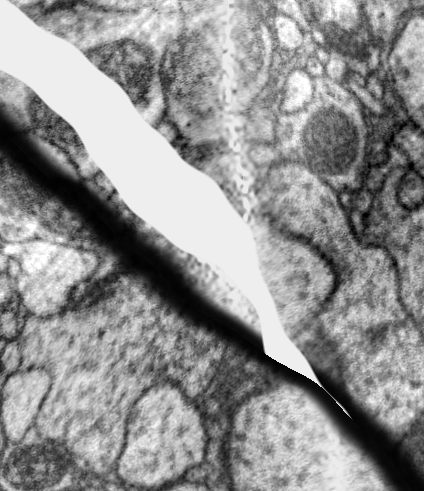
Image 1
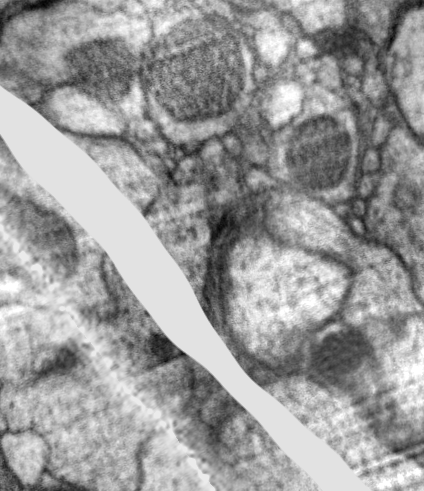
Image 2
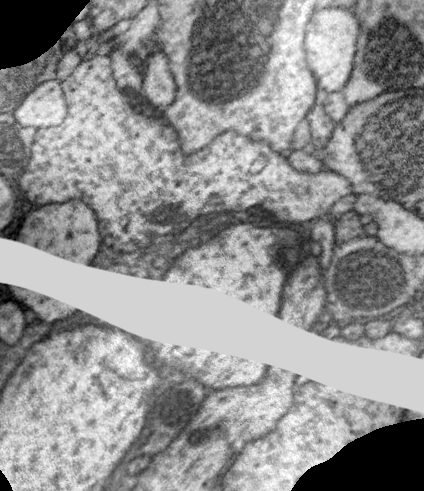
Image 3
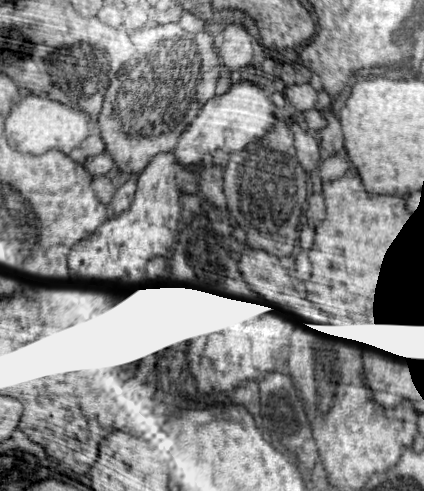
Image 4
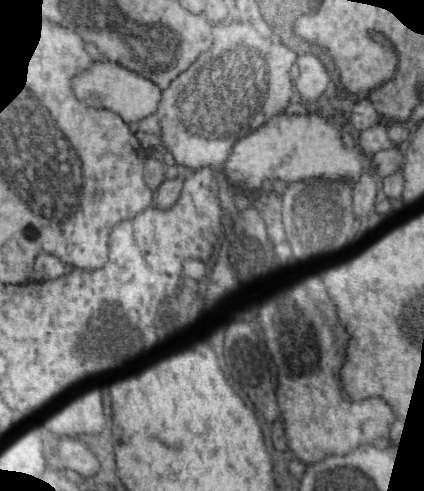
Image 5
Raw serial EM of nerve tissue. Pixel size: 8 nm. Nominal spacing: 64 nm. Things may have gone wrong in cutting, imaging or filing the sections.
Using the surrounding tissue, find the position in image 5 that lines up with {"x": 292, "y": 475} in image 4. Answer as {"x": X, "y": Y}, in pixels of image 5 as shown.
{"x": 248, "y": 427}

